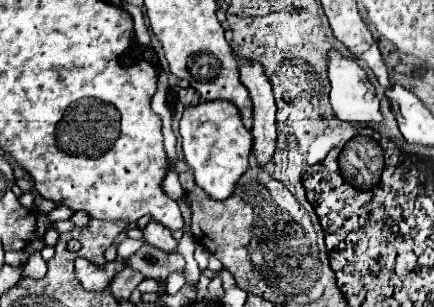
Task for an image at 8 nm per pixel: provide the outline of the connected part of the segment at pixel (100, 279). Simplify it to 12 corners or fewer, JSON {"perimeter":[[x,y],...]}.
{"perimeter":[[75,261],[76,277],[88,291],[102,291],[118,267]]}

